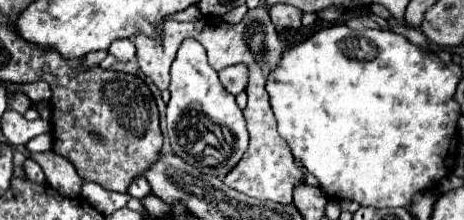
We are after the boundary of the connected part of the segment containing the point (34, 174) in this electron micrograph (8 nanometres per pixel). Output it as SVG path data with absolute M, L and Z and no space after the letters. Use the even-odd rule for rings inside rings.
M28 157L26 163L24 163L24 171L26 171L26 175L28 175L30 181L36 181L36 183L44 183L44 181L46 181L44 171L40 169L40 165L38 165L36 161L32 161L30 157Z

